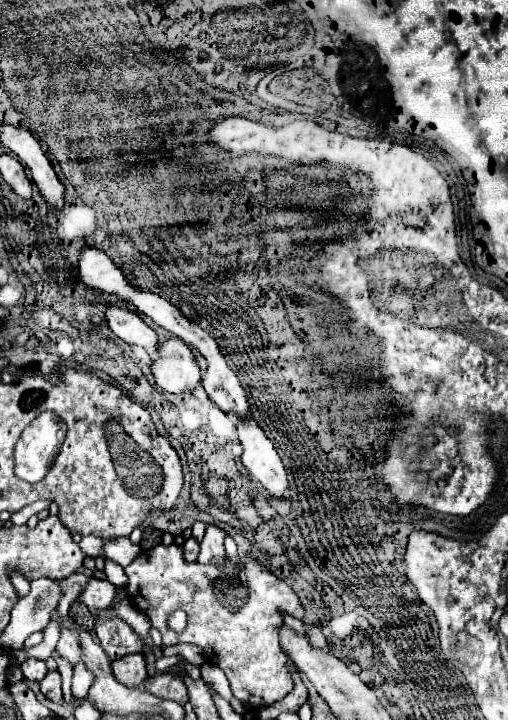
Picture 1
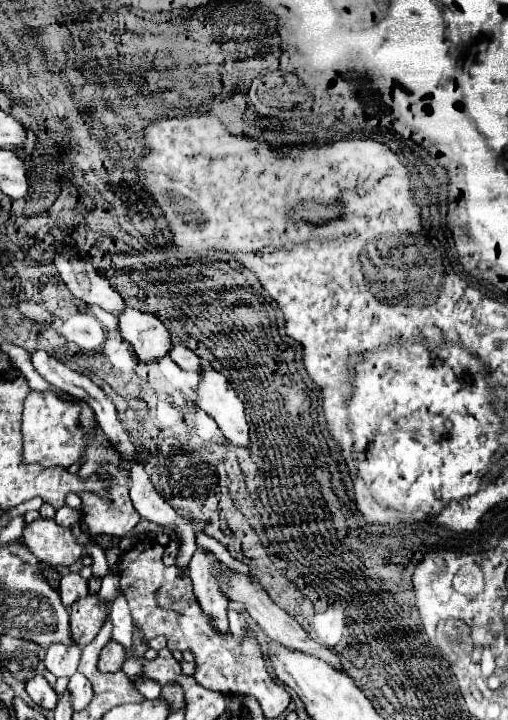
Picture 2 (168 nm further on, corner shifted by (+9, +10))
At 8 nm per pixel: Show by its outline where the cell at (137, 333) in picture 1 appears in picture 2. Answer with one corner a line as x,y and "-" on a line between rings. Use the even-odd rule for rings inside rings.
58,254
56,256
56,268
62,280
66,282
68,290
78,298
84,300
86,304
100,306
102,310
118,316
120,310
126,308
126,302
122,296
104,280
98,276
98,272
90,266
84,264
76,254

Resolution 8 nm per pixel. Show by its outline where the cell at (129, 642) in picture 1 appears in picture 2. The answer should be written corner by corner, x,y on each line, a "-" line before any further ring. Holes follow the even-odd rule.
90,594
86,598
76,600
76,604
72,604
70,614
72,638
82,646
92,642
100,632
100,626
104,626
106,616
108,616
108,602
102,600
98,594

